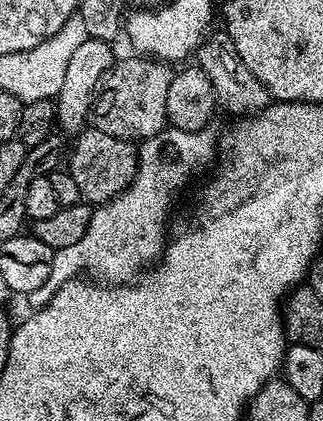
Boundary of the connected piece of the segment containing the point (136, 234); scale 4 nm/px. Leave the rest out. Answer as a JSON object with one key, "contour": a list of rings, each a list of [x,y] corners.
{"contour":[[[168,126],[156,136],[142,141],[137,151],[139,165],[127,189],[92,211],[89,228],[81,239],[73,242],[73,246],[55,249],[49,278],[45,278],[45,283],[37,286],[37,290],[26,293],[28,309],[44,308],[65,282],[84,274],[104,286],[126,286],[144,269],[154,265],[162,257],[169,236],[167,215],[171,212],[171,203],[179,188],[185,187],[187,179],[198,170],[199,164],[216,155],[217,136],[215,140],[211,130],[186,132]]]}

